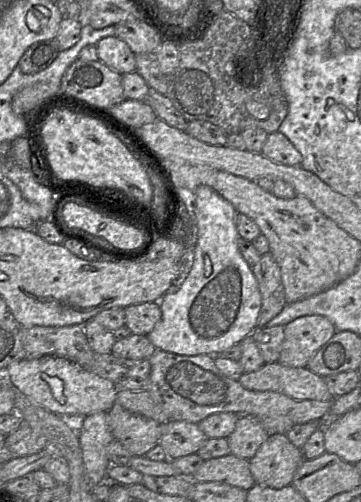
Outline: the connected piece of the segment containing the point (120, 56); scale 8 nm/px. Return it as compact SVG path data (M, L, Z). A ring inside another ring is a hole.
M117 36L102 38L97 44L98 59L120 74L136 71L135 54L128 44Z

